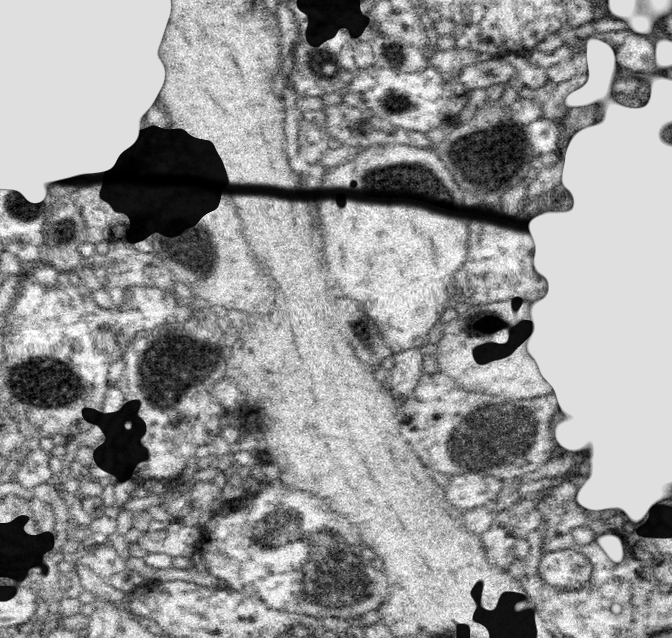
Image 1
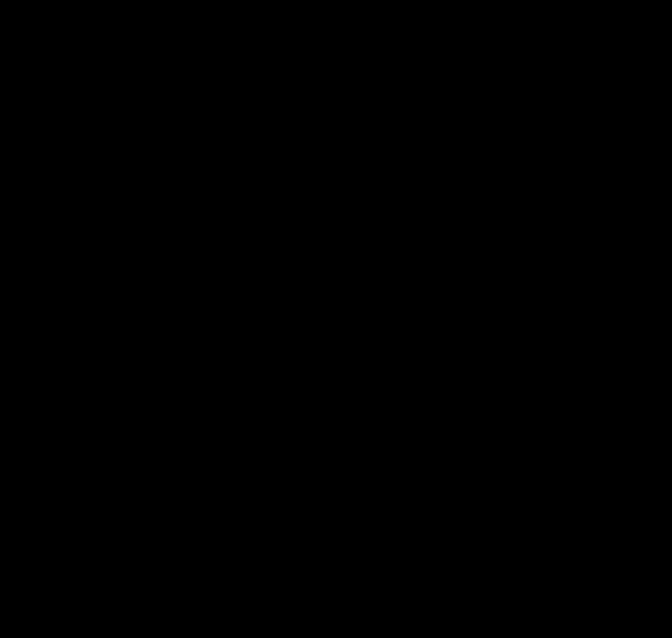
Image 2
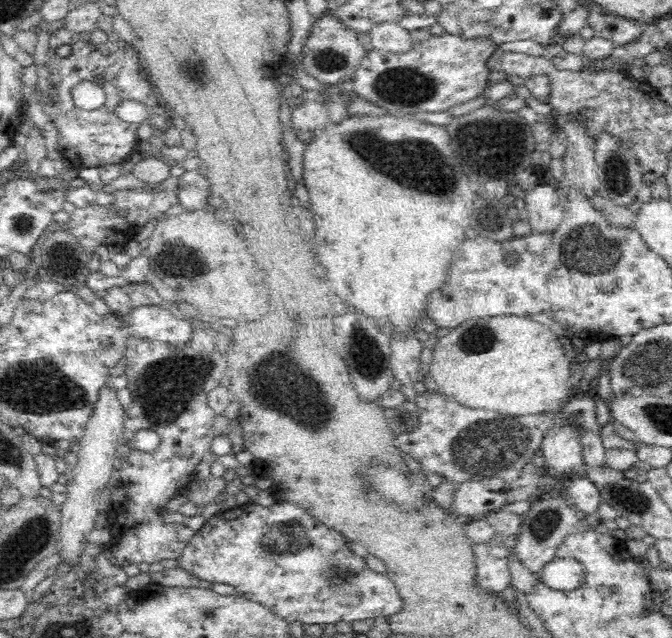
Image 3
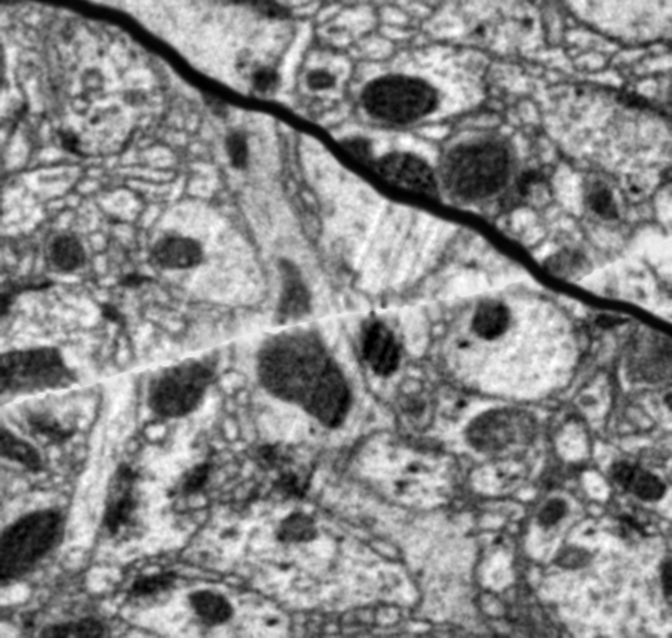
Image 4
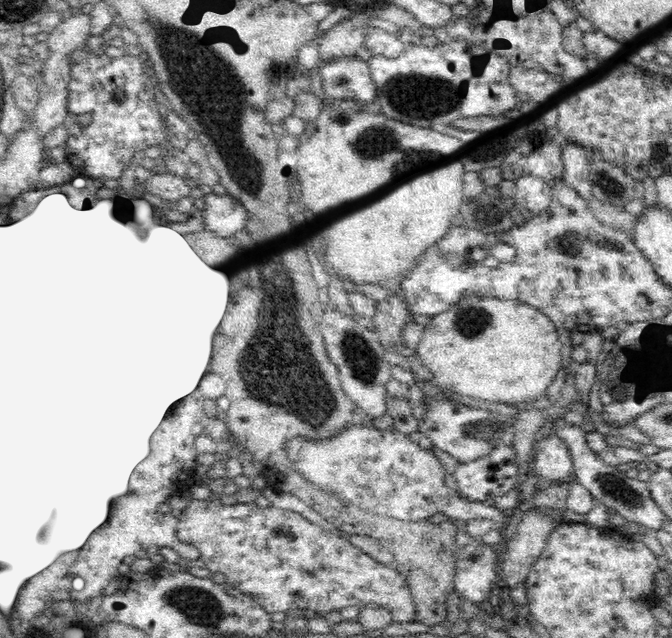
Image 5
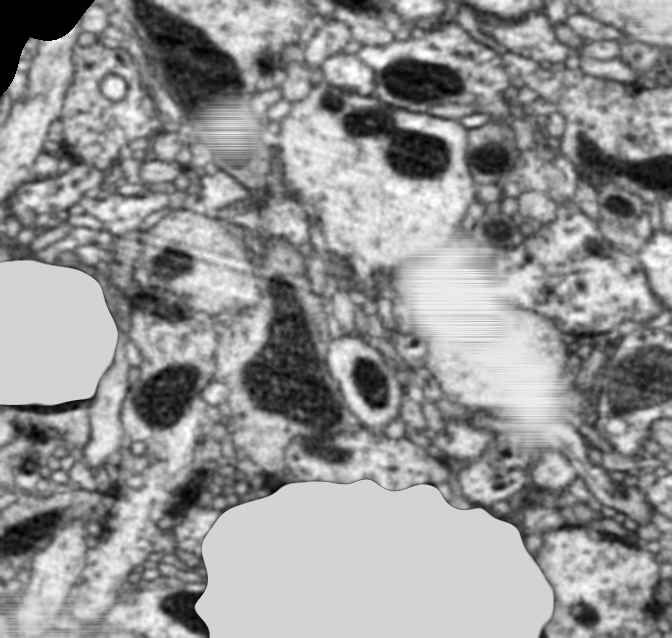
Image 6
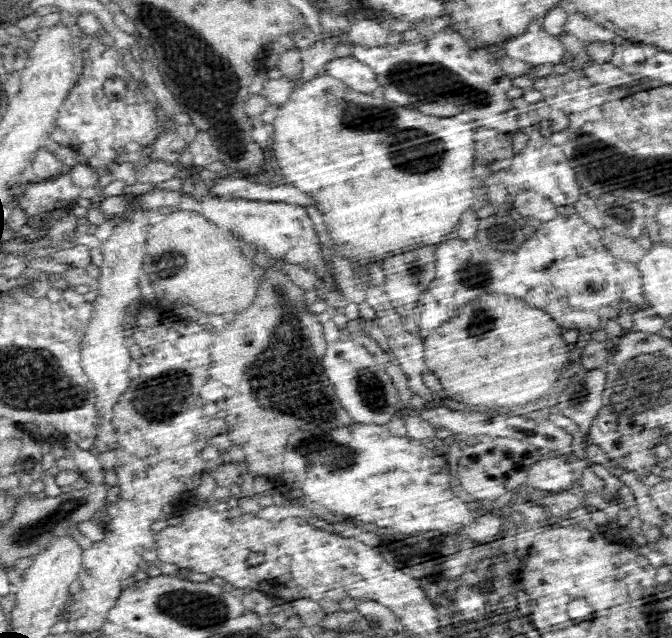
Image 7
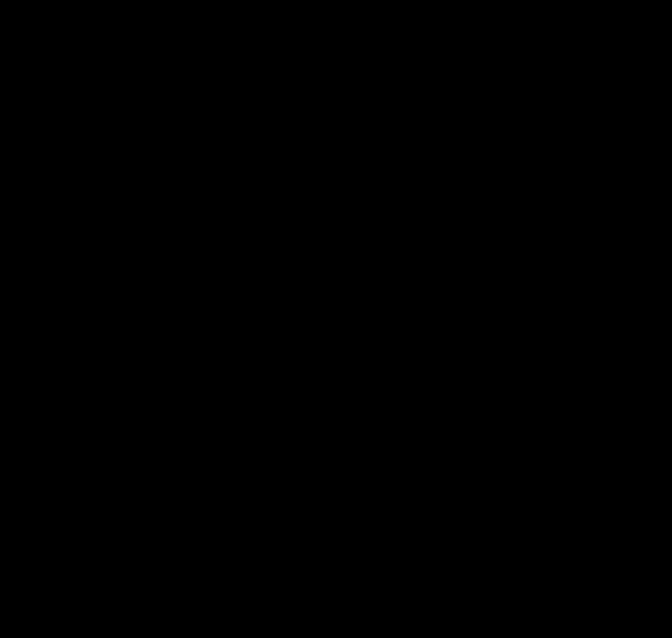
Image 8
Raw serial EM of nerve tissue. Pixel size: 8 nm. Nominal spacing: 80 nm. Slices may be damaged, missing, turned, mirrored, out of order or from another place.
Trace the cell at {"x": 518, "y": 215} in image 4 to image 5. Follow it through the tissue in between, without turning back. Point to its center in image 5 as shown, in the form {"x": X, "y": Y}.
{"x": 536, "y": 195}

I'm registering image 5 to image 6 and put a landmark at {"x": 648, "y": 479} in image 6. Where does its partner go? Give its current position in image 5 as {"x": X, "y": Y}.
{"x": 646, "y": 475}

